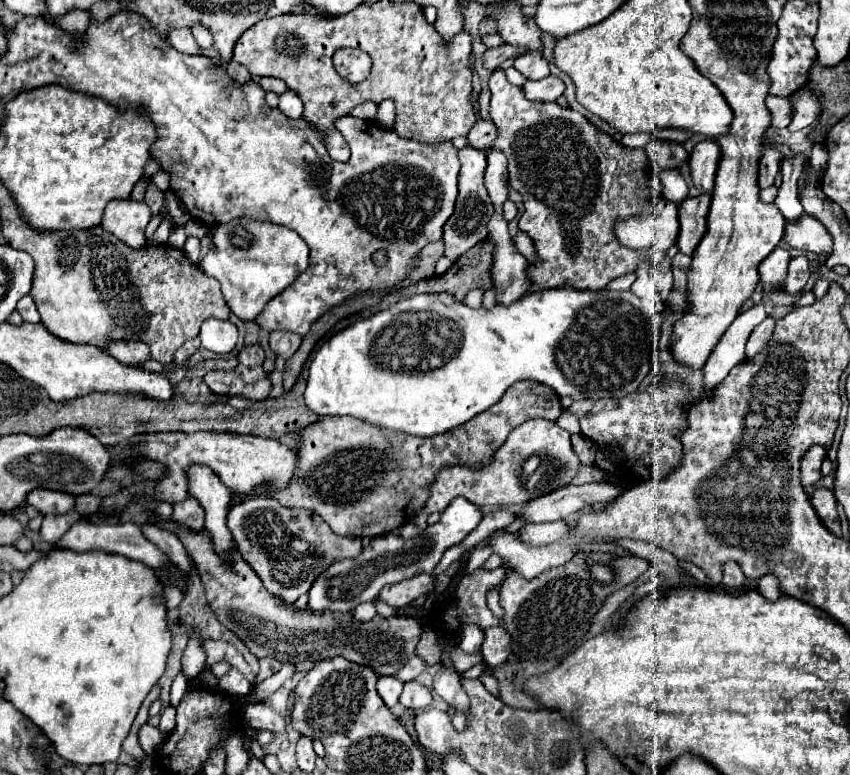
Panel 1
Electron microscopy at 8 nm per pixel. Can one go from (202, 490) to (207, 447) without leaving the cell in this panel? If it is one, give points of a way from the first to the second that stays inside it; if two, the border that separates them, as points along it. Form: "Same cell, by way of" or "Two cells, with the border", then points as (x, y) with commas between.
Two cells, with the border (188, 495), (186, 469), (190, 468), (191, 464), (198, 463), (206, 464), (209, 468), (212, 468), (232, 494)

